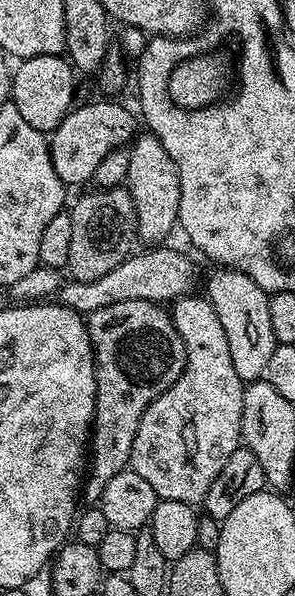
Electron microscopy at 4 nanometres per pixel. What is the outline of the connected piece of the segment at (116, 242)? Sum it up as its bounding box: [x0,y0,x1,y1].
[67,187,137,280]

